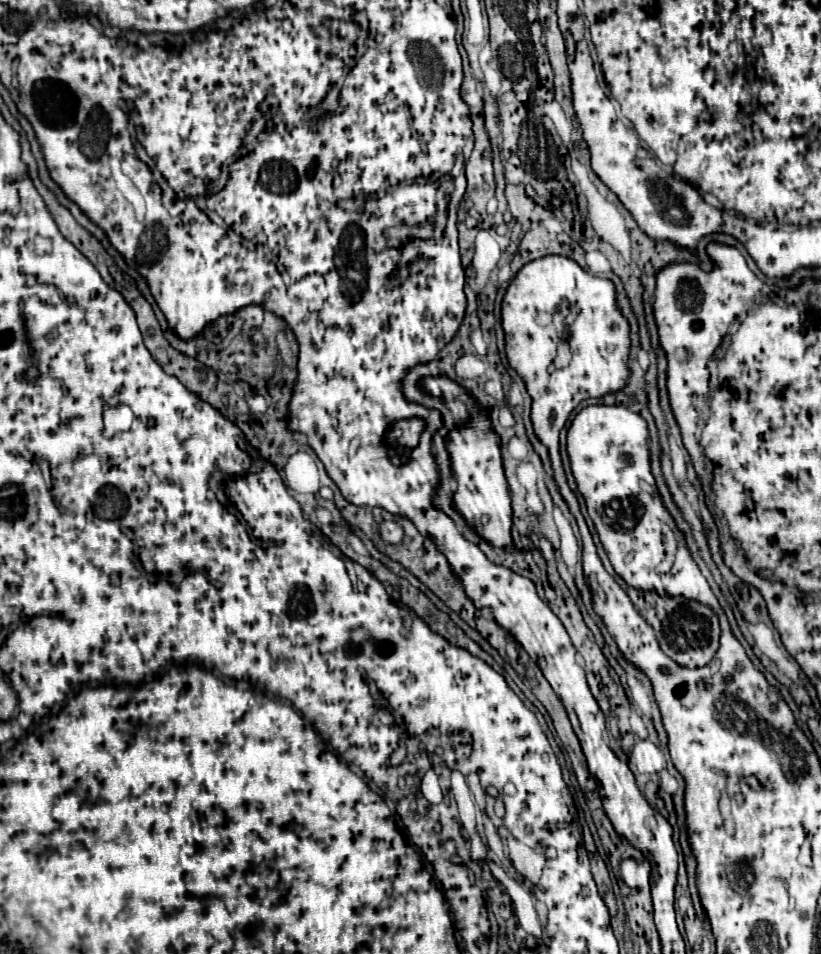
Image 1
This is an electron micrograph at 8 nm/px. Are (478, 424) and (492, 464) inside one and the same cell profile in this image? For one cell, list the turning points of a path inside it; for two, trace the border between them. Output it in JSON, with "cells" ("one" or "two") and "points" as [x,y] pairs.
{"cells":"one","points":[[497,461]]}

